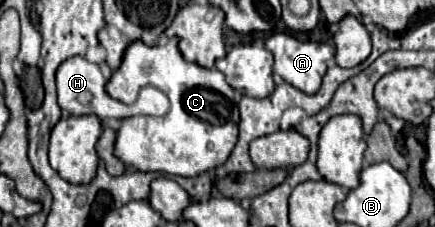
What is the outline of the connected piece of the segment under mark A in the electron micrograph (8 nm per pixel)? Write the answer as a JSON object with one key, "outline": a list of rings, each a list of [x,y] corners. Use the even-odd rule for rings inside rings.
{"outline":[[[273,33],[267,41],[265,47],[273,53],[275,57],[275,65],[273,65],[273,73],[277,73],[279,77],[283,77],[283,81],[287,81],[289,85],[293,85],[295,89],[313,95],[319,91],[323,75],[327,71],[327,61],[333,59],[335,49],[327,43],[301,43],[295,37],[287,35],[287,33]]]}

